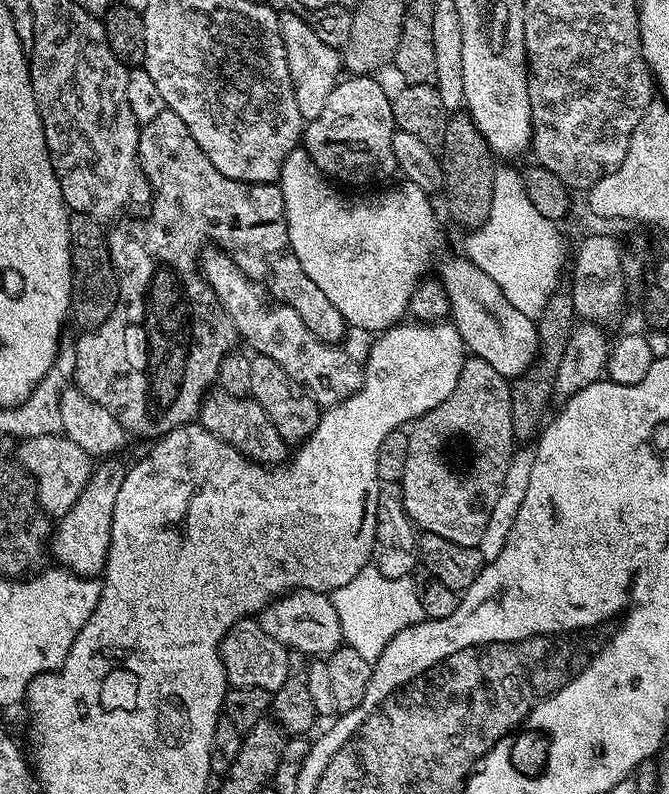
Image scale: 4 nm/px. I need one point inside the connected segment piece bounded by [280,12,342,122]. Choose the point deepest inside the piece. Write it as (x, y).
(314, 67)

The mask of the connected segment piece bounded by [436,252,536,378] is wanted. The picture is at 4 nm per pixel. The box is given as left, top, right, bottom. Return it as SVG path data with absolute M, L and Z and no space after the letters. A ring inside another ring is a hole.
M444 252L436 264L441 287L451 304L450 320L464 339L464 347L471 355L480 356L498 374L515 378L524 373L526 362L536 359L536 326L534 320L510 304L498 283L490 278L464 254L455 256Z

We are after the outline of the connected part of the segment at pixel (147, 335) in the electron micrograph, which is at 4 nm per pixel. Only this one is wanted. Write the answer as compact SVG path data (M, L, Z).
M167 110L160 112L158 118L154 118L150 123L143 125L140 130L140 141L138 142L138 150L136 151L139 171L148 179L148 184L152 187L152 192L160 200L165 200L172 207L172 220L168 220L165 224L159 224L156 220L124 220L121 224L116 224L107 233L108 249L112 255L114 262L114 270L118 278L118 302L114 306L114 310L110 314L110 318L106 318L106 322L102 322L102 326L85 331L83 335L77 339L77 368L74 384L86 398L93 399L100 406L104 406L122 425L125 432L136 436L152 436L151 438L159 438L172 432L176 428L182 427L183 424L191 424L200 415L200 406L204 403L209 395L211 384L217 383L220 367L225 358L233 351L232 348L236 342L238 344L238 333L233 327L229 319L228 312L224 309L224 305L216 297L211 285L208 284L202 271L202 255L200 251L204 248L207 240L213 240L217 249L223 250L228 254L237 254L236 252L249 252L252 256L268 256L268 260L272 263L272 272L278 279L284 283L284 300L283 303L295 310L300 315L302 322L306 322L306 326L310 326L310 330L316 335L317 340L329 346L336 346L345 338L346 325L342 314L338 312L338 306L334 306L334 302L330 302L330 298L326 298L326 294L322 294L322 290L318 290L317 284L310 279L310 274L306 274L306 270L302 270L302 266L298 262L298 258L292 252L292 244L288 241L288 218L284 198L279 183L275 184L247 184L241 180L234 178L226 178L226 174L222 174L214 166L214 162L210 162L210 158L206 158L206 154L202 150L202 146L198 146L198 142L194 142L194 134L190 134L190 130L186 126L186 122L182 122L182 118L178 118L178 114Z

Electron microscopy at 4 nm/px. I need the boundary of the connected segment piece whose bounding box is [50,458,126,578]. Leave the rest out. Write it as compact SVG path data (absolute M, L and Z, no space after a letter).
M107 458L101 459L93 467L92 475L89 476L78 502L70 506L70 510L65 516L59 517L57 526L50 536L50 556L52 556L59 567L72 572L76 576L85 578L96 578L103 573L104 563L108 561L108 551L110 550L110 538L112 537L112 523L114 522L114 502L118 498L118 490L122 490L124 481L125 465L120 465L119 459Z

